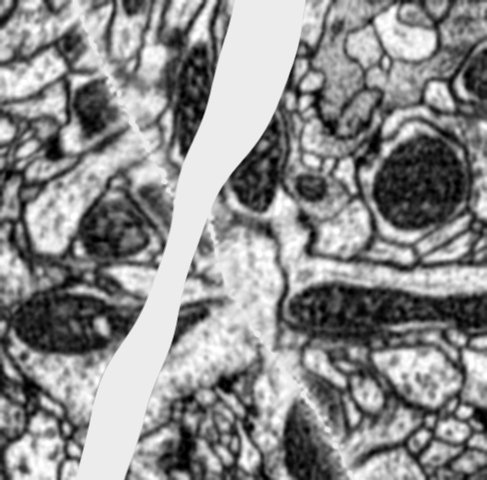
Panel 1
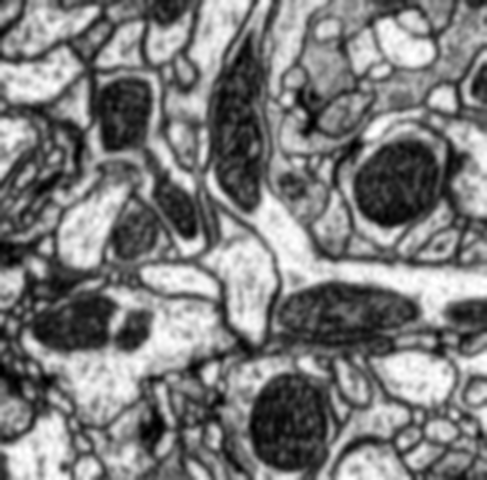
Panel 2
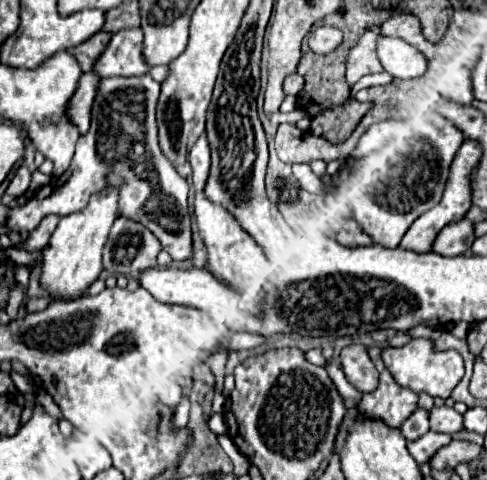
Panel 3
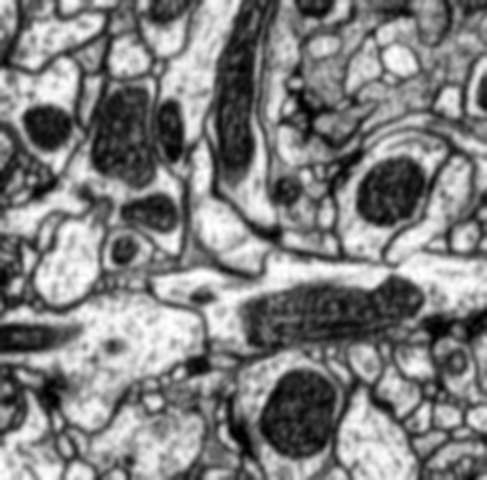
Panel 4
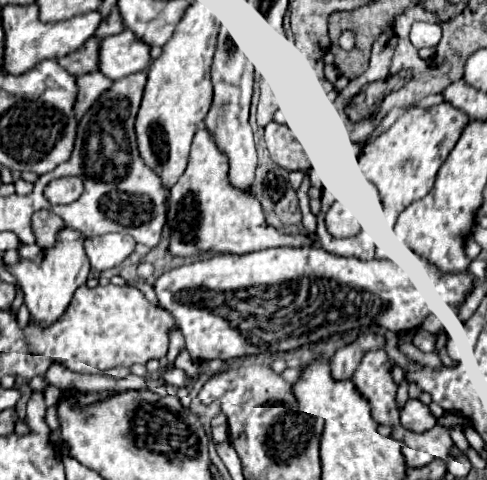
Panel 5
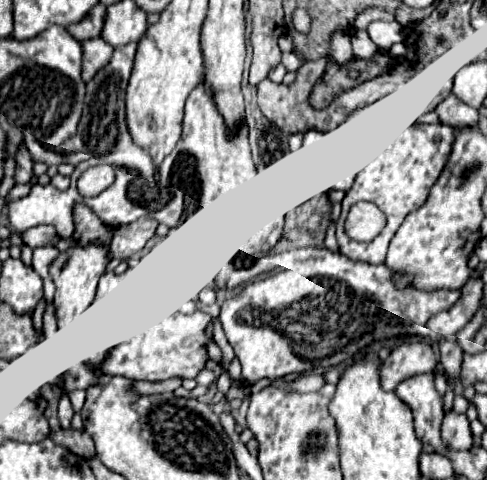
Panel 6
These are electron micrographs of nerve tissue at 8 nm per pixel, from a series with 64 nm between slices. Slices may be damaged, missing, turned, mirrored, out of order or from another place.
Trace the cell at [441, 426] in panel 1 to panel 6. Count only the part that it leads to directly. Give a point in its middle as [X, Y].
[455, 433]

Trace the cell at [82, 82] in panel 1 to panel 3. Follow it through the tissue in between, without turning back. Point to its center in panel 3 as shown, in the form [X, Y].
[123, 139]

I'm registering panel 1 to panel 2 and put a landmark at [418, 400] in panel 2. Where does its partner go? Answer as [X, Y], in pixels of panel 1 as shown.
[428, 397]

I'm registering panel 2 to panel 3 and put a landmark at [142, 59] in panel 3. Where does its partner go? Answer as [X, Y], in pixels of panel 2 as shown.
[149, 52]

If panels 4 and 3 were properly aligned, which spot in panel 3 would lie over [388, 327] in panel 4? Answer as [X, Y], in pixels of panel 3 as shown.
[385, 329]

